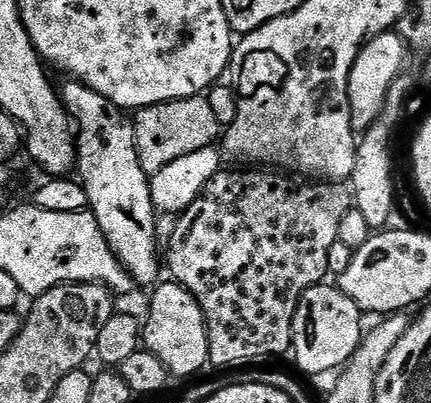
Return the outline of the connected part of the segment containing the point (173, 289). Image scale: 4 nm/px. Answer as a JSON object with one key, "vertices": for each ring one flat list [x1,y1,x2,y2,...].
{"vertices":[[161,283,152,296,148,321,145,319,142,324,142,344,154,354,154,358,158,358,158,362,167,366,173,377,192,376,209,367,208,331,202,306,196,301,194,294,190,294,190,290,186,290,181,284,167,283]]}

